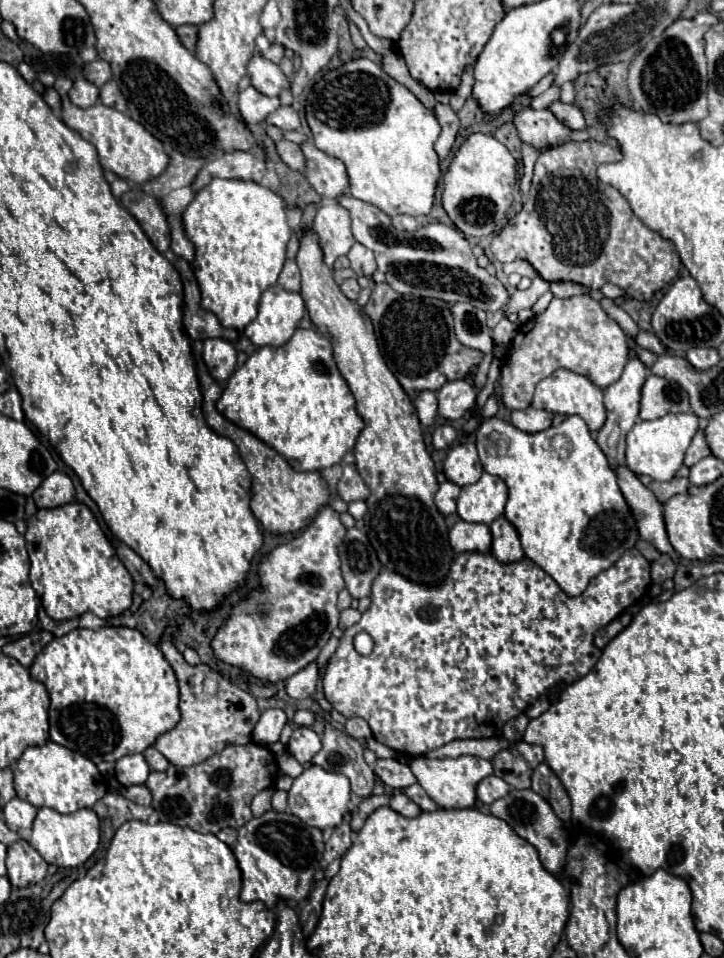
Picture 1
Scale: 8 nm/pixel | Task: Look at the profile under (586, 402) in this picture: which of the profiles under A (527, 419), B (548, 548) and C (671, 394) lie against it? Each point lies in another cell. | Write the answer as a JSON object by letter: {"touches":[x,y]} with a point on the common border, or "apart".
{"A":{"touches":[543,409]},"B":{"touches":[582,420]},"C":"apart"}

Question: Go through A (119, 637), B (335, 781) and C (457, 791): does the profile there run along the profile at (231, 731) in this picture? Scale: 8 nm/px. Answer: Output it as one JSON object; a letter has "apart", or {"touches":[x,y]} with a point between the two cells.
{"A":{"touches":[178,692]},"B":"apart","C":"apart"}

